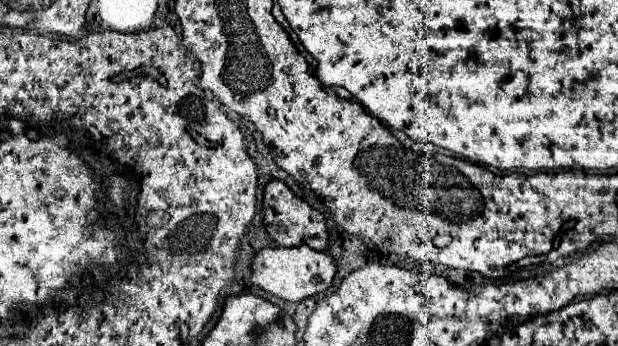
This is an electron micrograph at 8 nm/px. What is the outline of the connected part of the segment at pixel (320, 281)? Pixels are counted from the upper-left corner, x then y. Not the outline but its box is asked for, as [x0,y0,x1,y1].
[252,246,336,302]

